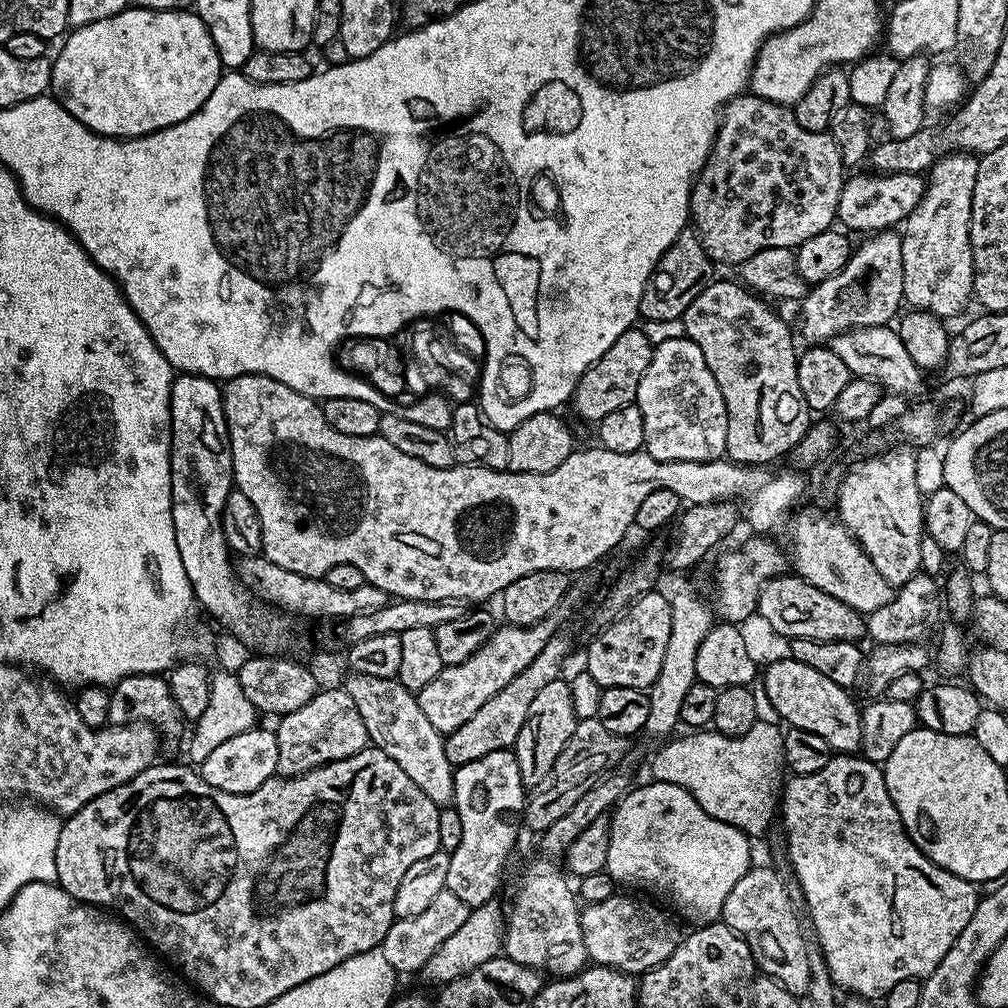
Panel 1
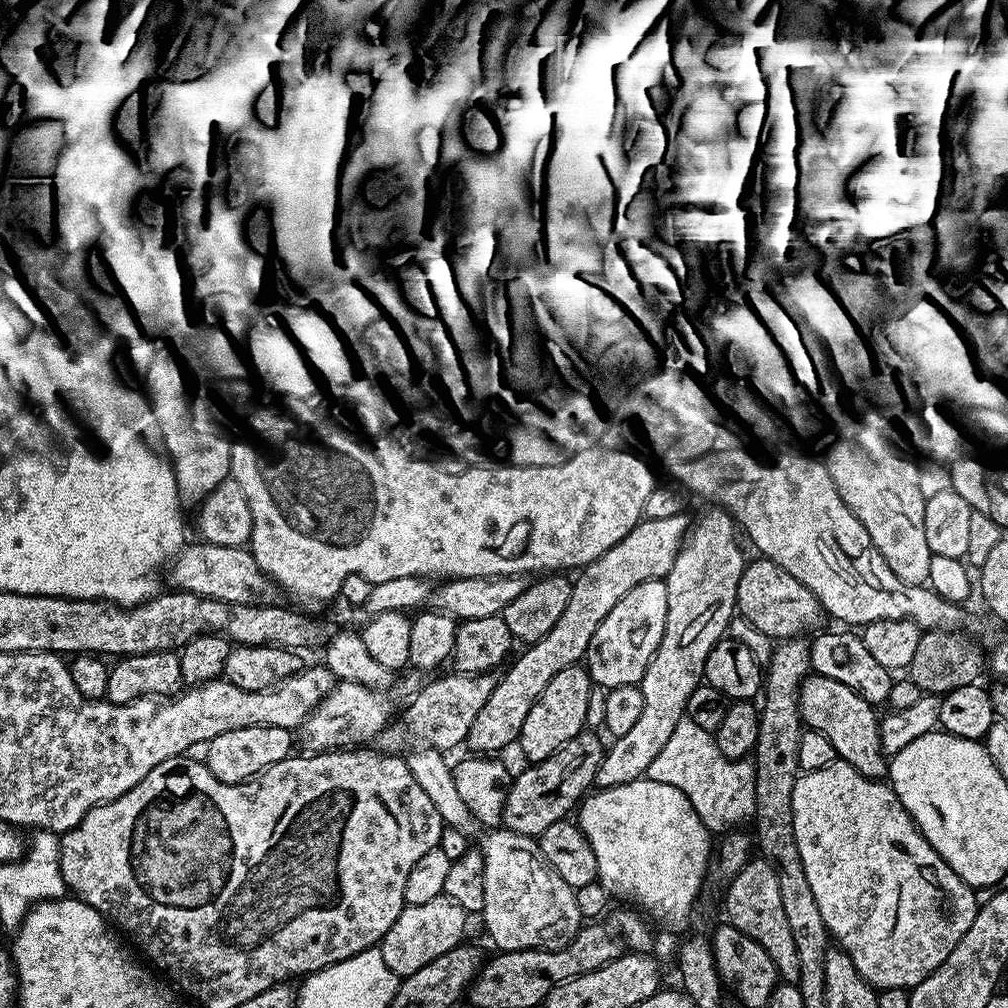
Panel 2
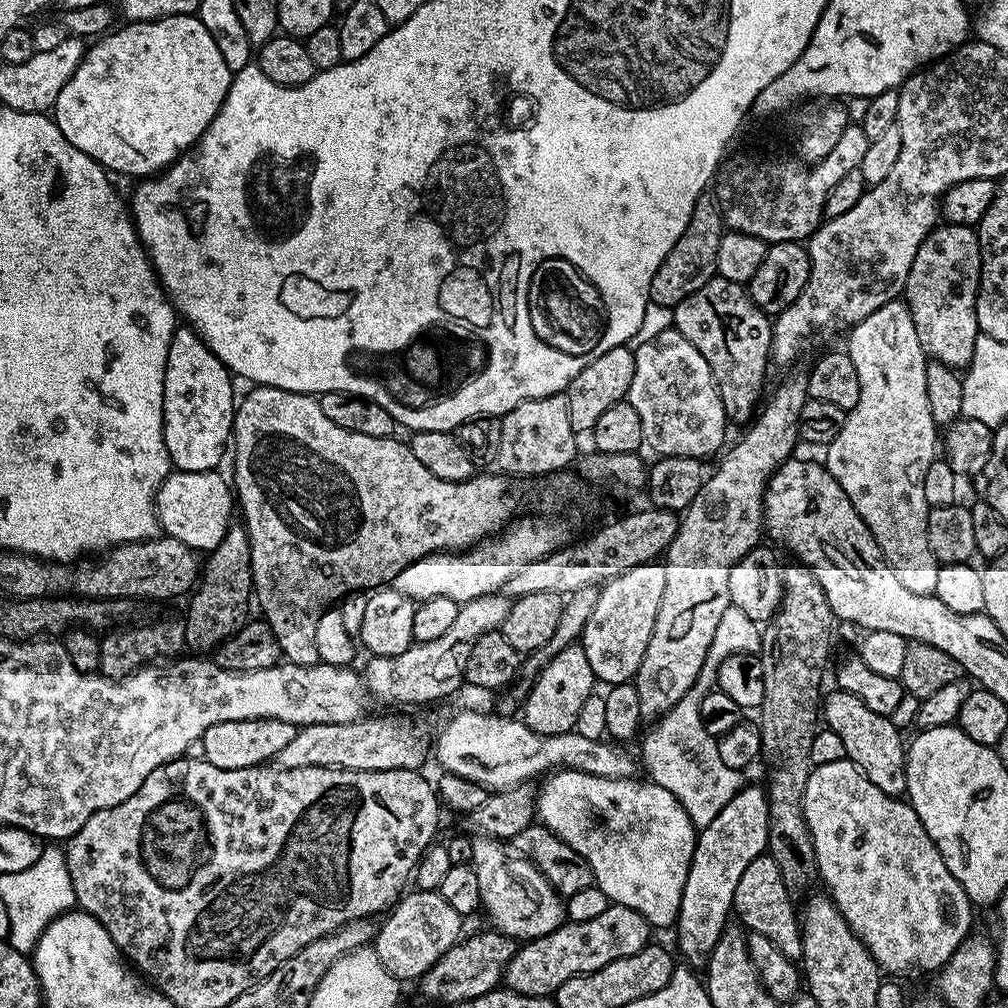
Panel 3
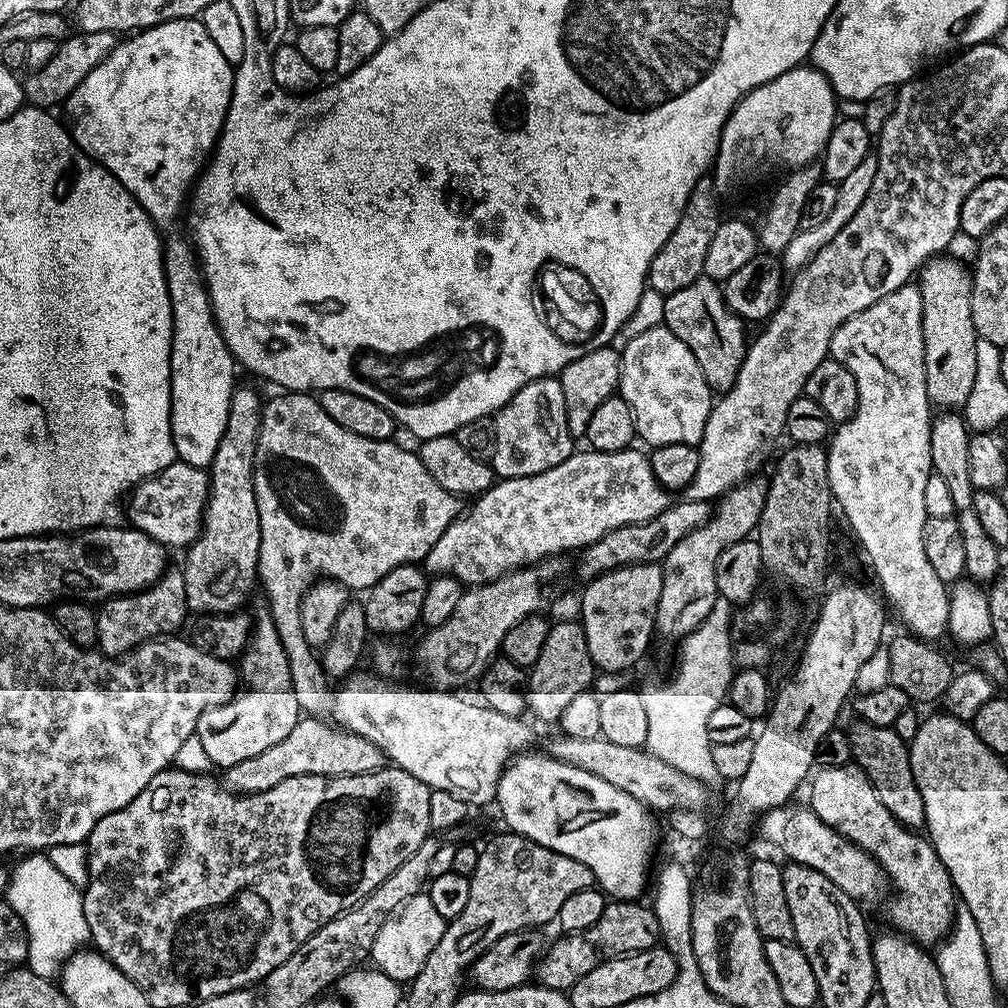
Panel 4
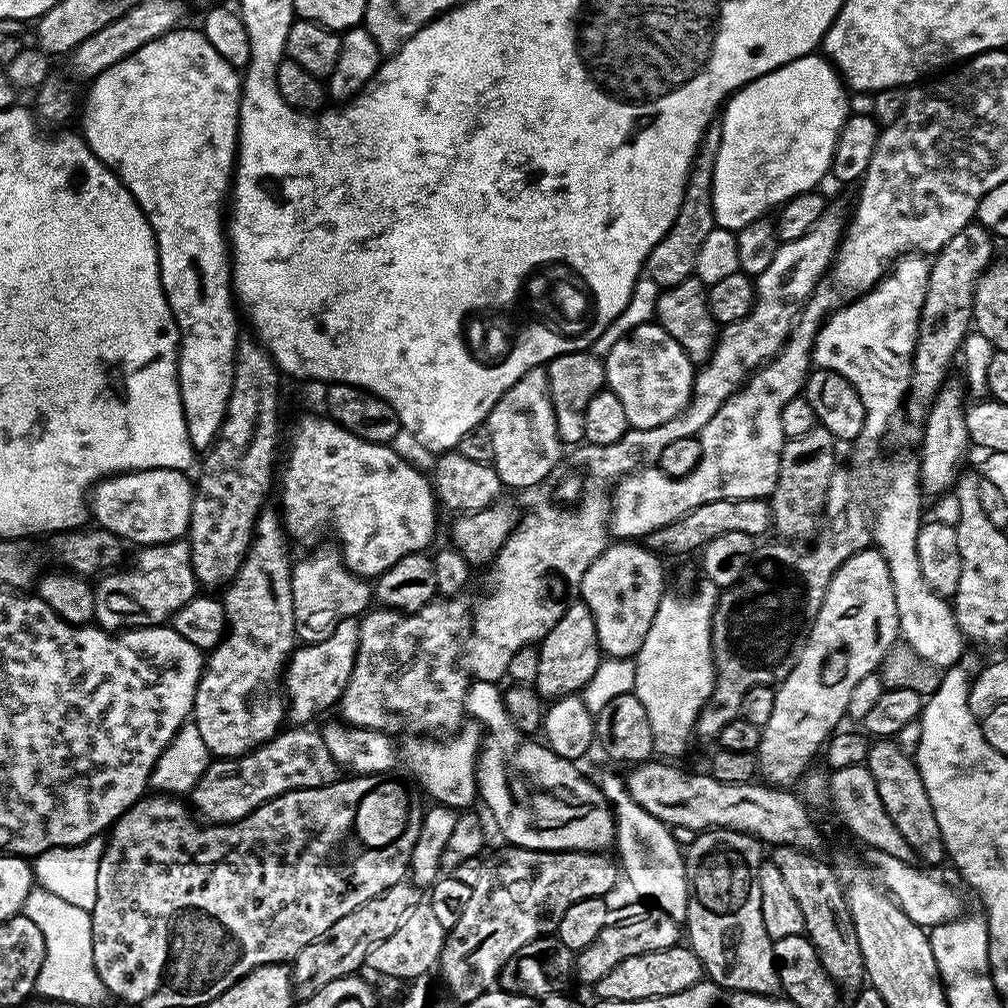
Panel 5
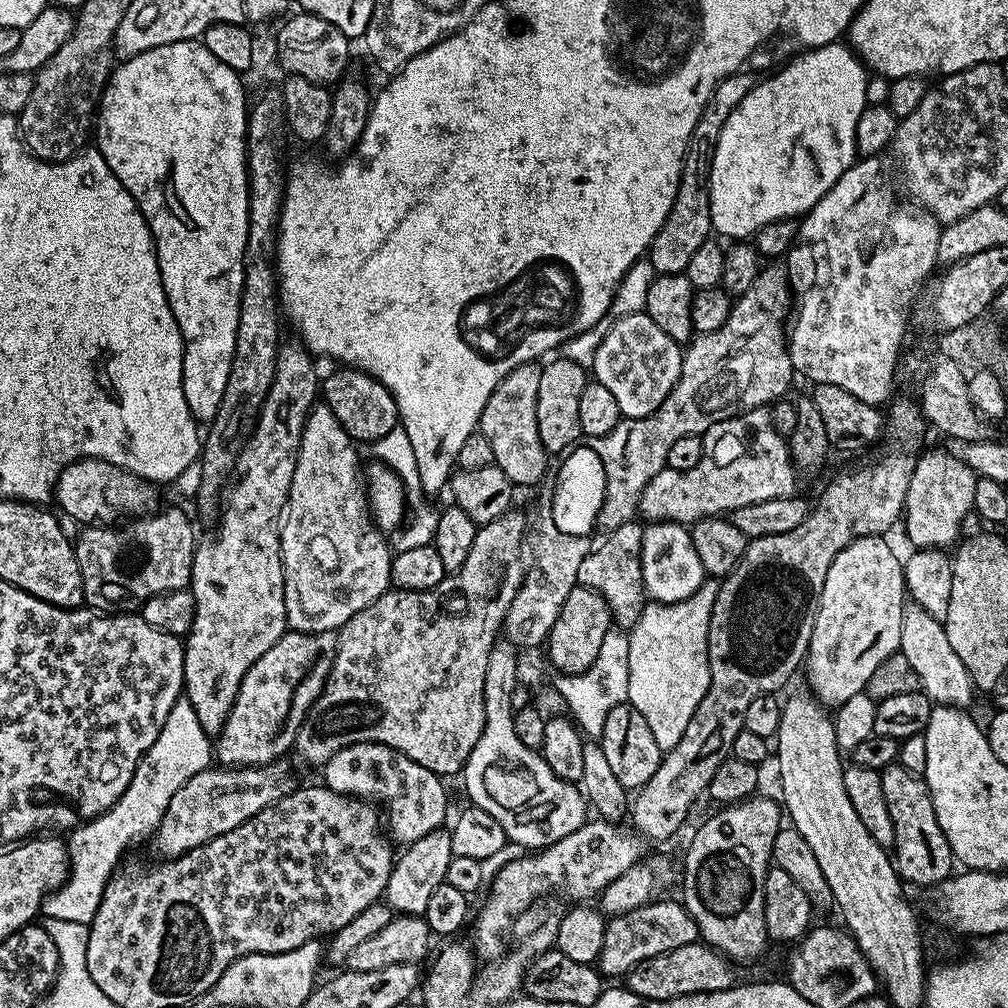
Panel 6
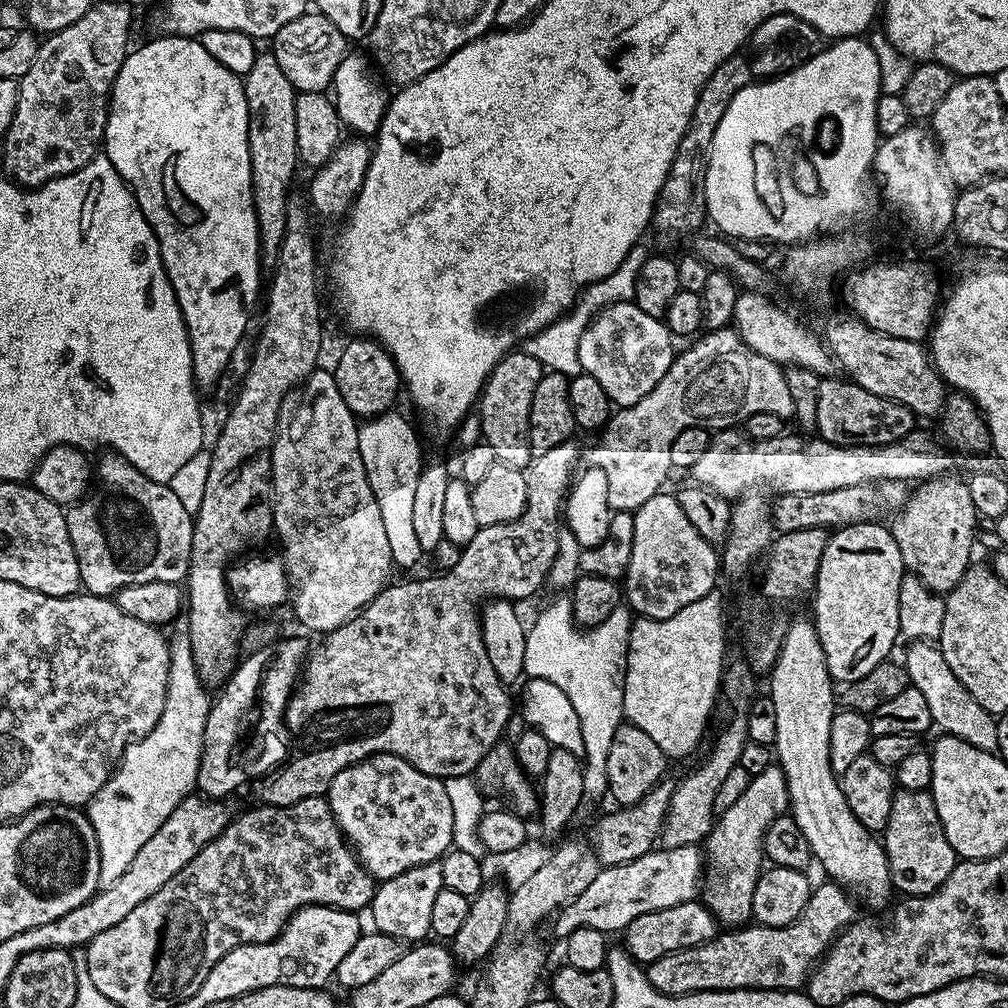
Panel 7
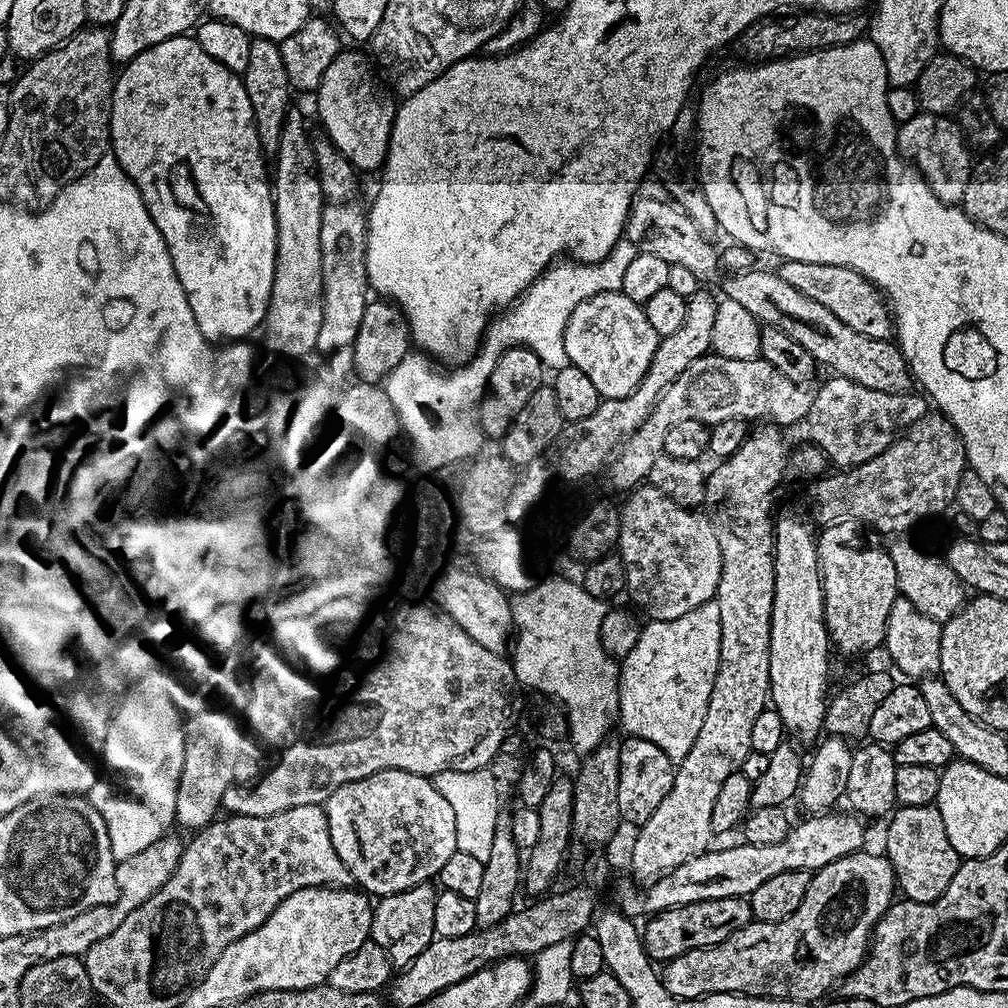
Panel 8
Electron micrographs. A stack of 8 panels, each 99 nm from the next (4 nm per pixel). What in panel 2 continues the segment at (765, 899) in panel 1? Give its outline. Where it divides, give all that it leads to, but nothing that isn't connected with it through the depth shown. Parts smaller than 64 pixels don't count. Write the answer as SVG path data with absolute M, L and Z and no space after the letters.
M763 858L749 859L748 864L742 866L740 873L730 881L727 888L728 893L724 896L727 923L754 938L754 942L758 942L758 946L762 946L762 950L766 950L766 954L774 958L776 971L785 981L799 981L798 946L790 934L790 926L786 922L786 910L782 910L782 894L778 894L776 871Z

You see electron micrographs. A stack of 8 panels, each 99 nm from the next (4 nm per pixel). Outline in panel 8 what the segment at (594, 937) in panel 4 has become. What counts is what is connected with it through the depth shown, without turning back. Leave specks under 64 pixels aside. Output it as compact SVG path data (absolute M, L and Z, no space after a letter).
M743 896L690 902L652 916L647 921L649 924L642 928L644 948L652 961L667 962L678 958L678 954L686 954L686 950L718 946L718 942L726 942L734 930L742 930L742 926L751 924L753 919L752 905Z

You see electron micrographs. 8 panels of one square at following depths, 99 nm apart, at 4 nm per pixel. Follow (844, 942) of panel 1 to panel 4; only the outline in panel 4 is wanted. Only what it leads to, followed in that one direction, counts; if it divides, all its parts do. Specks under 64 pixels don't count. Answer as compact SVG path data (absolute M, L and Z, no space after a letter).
M820 768L811 777L811 784L812 812L818 814L826 826L838 830L838 834L869 852L884 868L891 887L897 888L888 904L888 920L892 923L889 925L921 946L939 945L952 931L958 897L950 874L946 866L942 866L931 840L919 831L899 824L894 814L878 802L878 794L874 794L874 786L870 786L861 768Z

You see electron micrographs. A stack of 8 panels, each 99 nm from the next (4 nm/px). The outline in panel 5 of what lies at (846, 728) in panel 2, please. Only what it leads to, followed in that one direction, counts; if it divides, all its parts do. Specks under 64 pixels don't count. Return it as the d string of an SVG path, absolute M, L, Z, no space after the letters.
M880 738L869 747L866 766L874 778L878 798L882 798L886 814L890 814L890 822L894 822L894 826L898 826L898 834L906 838L906 842L912 848L912 856L924 866L945 863L942 830L938 830L934 806L930 806L930 794L926 794L926 786L922 786L922 774L916 769L915 759L902 754L895 739Z

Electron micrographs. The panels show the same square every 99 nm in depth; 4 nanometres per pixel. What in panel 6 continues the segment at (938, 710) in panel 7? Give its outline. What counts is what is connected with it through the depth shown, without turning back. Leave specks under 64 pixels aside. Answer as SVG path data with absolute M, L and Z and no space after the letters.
M908 602L904 605L899 652L909 659L910 666L914 666L914 670L917 671L924 695L937 705L947 705L951 701L948 699L959 688L964 696L974 692L972 678L968 675L966 666L962 666L962 658L958 658L958 654L954 652L954 646L950 646L950 638L946 636L943 623L915 602Z

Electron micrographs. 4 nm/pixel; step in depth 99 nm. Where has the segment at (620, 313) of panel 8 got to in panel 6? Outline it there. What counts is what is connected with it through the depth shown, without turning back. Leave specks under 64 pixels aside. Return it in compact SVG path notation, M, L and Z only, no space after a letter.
M647 311L629 312L596 345L590 361L595 383L606 386L618 402L621 417L644 420L666 402L682 374L684 352L648 316Z

